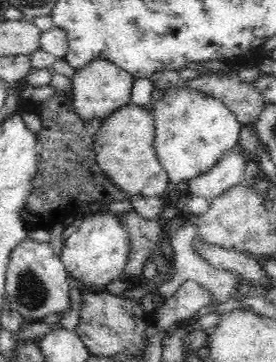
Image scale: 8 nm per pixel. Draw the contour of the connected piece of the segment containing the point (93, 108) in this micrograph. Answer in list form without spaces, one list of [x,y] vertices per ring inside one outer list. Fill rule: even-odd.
[[[95,59],[88,65],[76,69],[73,79],[71,79],[71,97],[77,117],[83,121],[107,120],[115,110],[119,110],[120,106],[132,101],[133,79],[132,74],[103,59]]]

